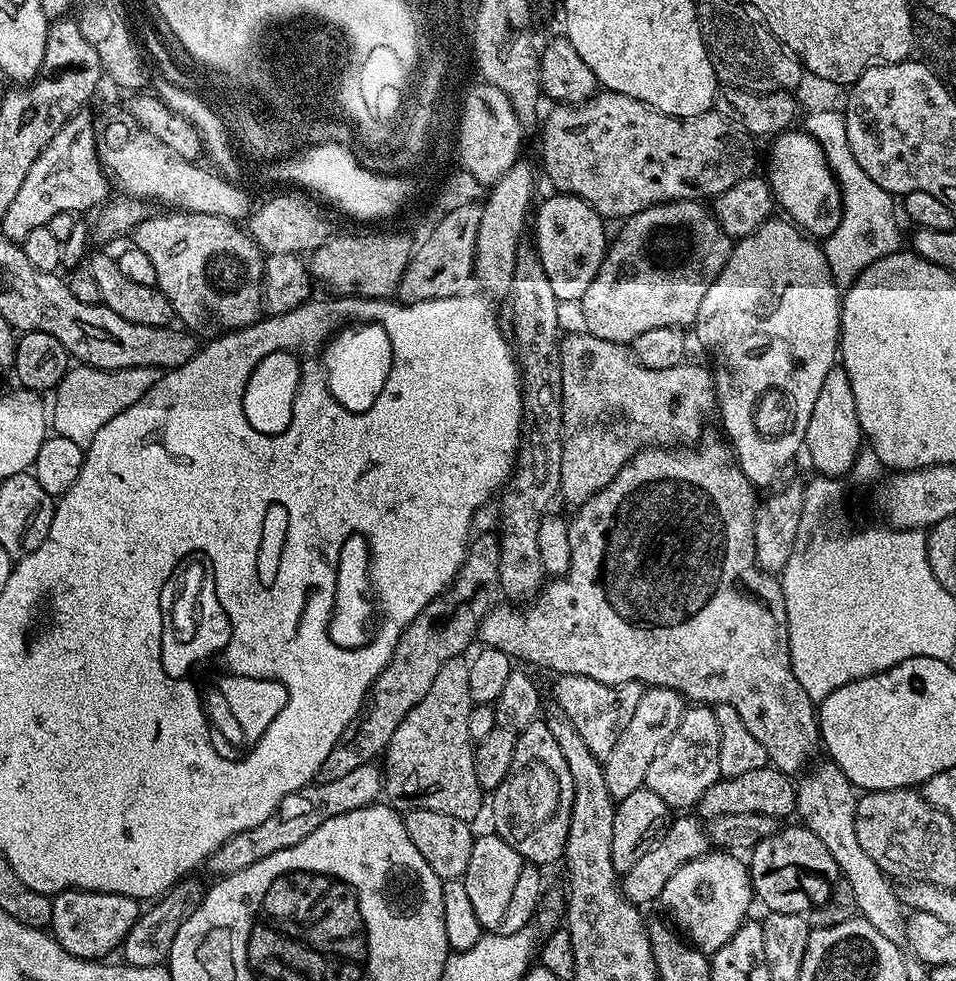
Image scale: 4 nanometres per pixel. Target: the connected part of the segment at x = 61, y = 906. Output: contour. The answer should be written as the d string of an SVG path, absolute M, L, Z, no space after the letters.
M67 888L52 897L50 934L71 956L83 960L103 961L124 943L126 934L142 911L141 901L109 892L84 892L81 888Z

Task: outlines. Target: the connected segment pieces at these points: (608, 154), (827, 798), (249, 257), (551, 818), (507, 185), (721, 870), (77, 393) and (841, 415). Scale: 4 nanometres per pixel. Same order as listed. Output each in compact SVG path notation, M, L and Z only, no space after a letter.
M607 90L597 91L596 95L584 100L581 104L556 104L553 112L544 120L544 172L548 175L548 180L553 184L555 191L560 194L577 196L588 203L601 218L608 216L620 216L627 218L638 214L642 209L648 208L652 204L663 204L665 200L698 200L703 201L704 196L715 198L730 190L736 180L741 180L753 175L756 168L756 152L752 149L753 137L749 136L743 128L736 124L731 124L722 114L715 110L704 112L701 116L694 116L691 120L681 120L678 116L667 116L662 114L657 108L651 108L640 100L630 98L626 94L618 94Z
M824 758L821 764L815 764L799 777L801 780L796 784L795 815L800 816L799 823L810 829L814 838L819 838L822 846L830 850L830 858L834 858L834 862L840 867L842 879L850 882L854 898L858 898L857 913L863 920L870 922L870 926L874 926L874 930L878 930L882 938L890 938L890 942L903 945L906 940L906 909L896 897L893 881L877 866L874 858L870 858L870 854L866 854L866 850L858 846L857 789L831 759Z
M172 210L164 215L168 216L149 215L130 233L130 240L135 248L142 250L142 254L150 257L156 275L155 287L170 298L175 319L181 320L179 323L185 329L196 334L200 334L204 324L220 328L216 330L235 330L248 328L261 319L266 256L247 231L239 223L210 214Z
M538 718L526 730L516 737L514 746L514 762L510 762L510 770L503 782L495 788L490 796L490 812L492 808L492 824L495 835L500 836L522 858L530 864L545 866L559 861L564 854L570 830L570 814L574 802L574 782L570 778L570 769L566 766L566 758L562 758L562 746L550 734L547 723Z
M517 162L514 166L510 166L510 170L506 170L506 174L502 174L502 178L498 178L495 184L487 189L488 197L485 198L484 204L480 208L480 221L478 222L478 238L476 239L476 267L474 269L475 279L480 280L480 284L485 293L492 292L507 293L512 286L512 275L515 268L515 254L519 250L522 237L520 234L524 230L524 222L529 221L530 209L532 204L532 186L536 182L536 176L532 173L532 168L525 162Z
M709 850L674 870L670 882L662 889L659 907L664 907L676 919L675 927L699 952L717 952L749 919L748 911L754 905L752 878L749 865L739 858L731 851Z
M69 367L54 389L56 397L50 400L51 431L62 438L70 438L70 442L78 442L82 449L88 449L90 442L94 442L94 434L98 434L114 414L122 414L122 410L134 406L138 398L160 381L161 375L158 368L123 368L107 372L105 368Z
M837 366L822 381L822 391L814 402L814 411L806 425L803 451L808 452L808 460L817 468L815 471L819 475L844 478L851 473L864 443L864 432L858 422L858 406L854 406L854 390L850 390L850 378L843 366Z

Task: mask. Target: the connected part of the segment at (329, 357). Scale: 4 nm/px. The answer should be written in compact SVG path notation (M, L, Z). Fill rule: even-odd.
M360 322L340 331L324 352L325 383L332 396L351 412L365 412L374 404L392 368L393 348L380 324Z

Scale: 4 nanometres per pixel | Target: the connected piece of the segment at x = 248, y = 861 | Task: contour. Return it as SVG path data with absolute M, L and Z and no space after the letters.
M376 762L358 766L358 770L350 770L350 774L342 774L342 778L310 783L305 788L294 790L294 794L286 794L286 798L282 798L282 802L276 807L274 814L270 814L270 818L258 822L258 826L250 826L250 830L246 830L242 834L234 834L234 838L230 838L218 850L214 850L214 854L208 856L206 868L209 868L214 874L213 877L216 878L238 874L238 870L246 870L246 866L254 866L254 862L262 862L262 858L270 858L270 854L274 854L278 850L298 846L298 842L302 842L302 838L314 834L314 830L318 830L318 826L322 826L322 822L330 822L330 818L338 818L338 814L346 814L350 810L358 810L365 808L368 804L377 803L383 792L384 773L381 765Z

